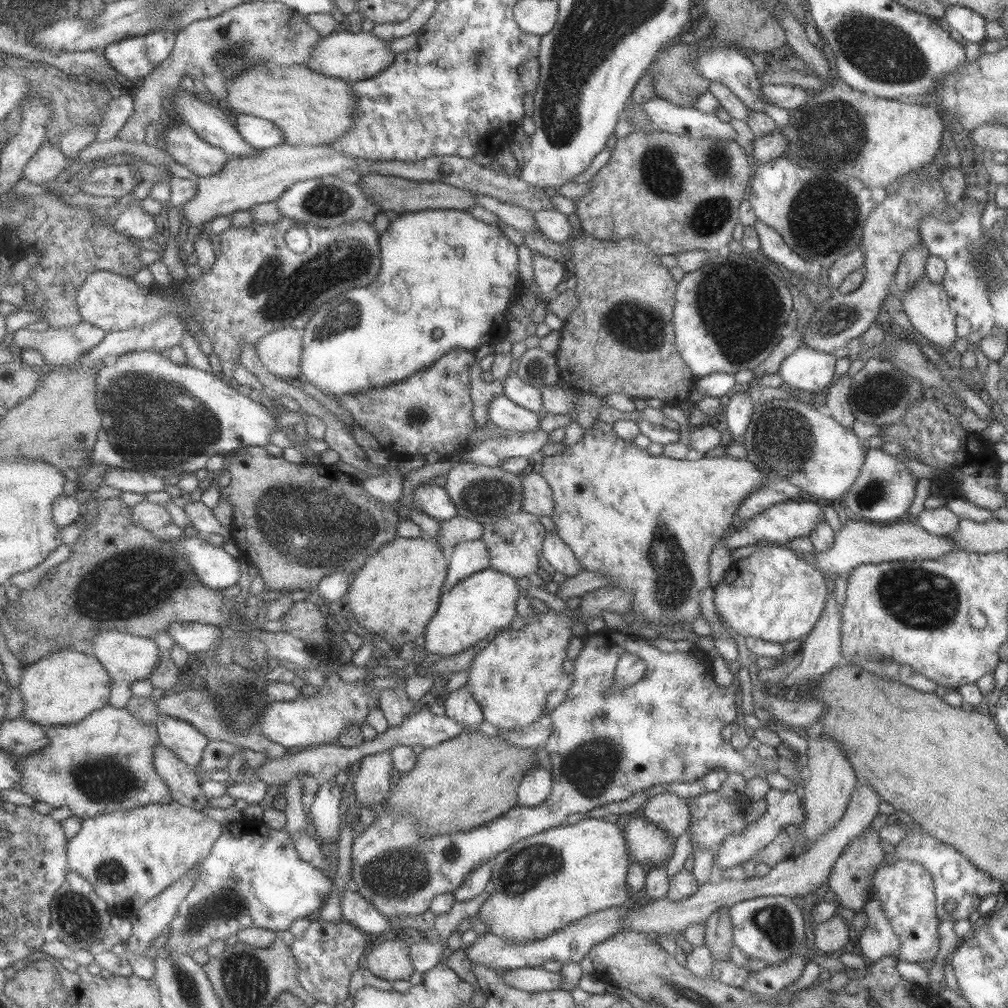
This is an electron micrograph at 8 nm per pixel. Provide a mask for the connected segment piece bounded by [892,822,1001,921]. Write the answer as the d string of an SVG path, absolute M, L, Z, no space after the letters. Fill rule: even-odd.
M913 822L905 829L904 837L894 845L892 854L896 860L908 860L920 864L932 876L935 895L934 913L939 921L968 919L969 915L977 910L985 896L997 894L1001 890L999 880L993 880L991 876L975 868L971 862L967 862L967 858L963 858L951 846L937 842L937 839L918 828ZM948 899L957 902L953 911L945 911L943 908L943 904Z

